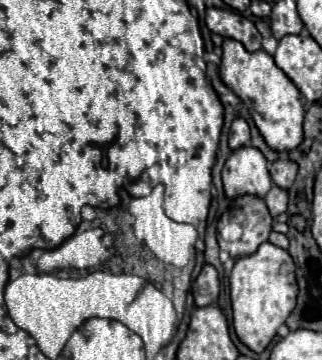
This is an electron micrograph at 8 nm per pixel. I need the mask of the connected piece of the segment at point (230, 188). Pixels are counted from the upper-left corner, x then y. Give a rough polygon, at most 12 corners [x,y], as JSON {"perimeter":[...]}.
{"perimeter":[[243,146],[225,162],[229,200],[265,198],[273,182],[257,148]]}

